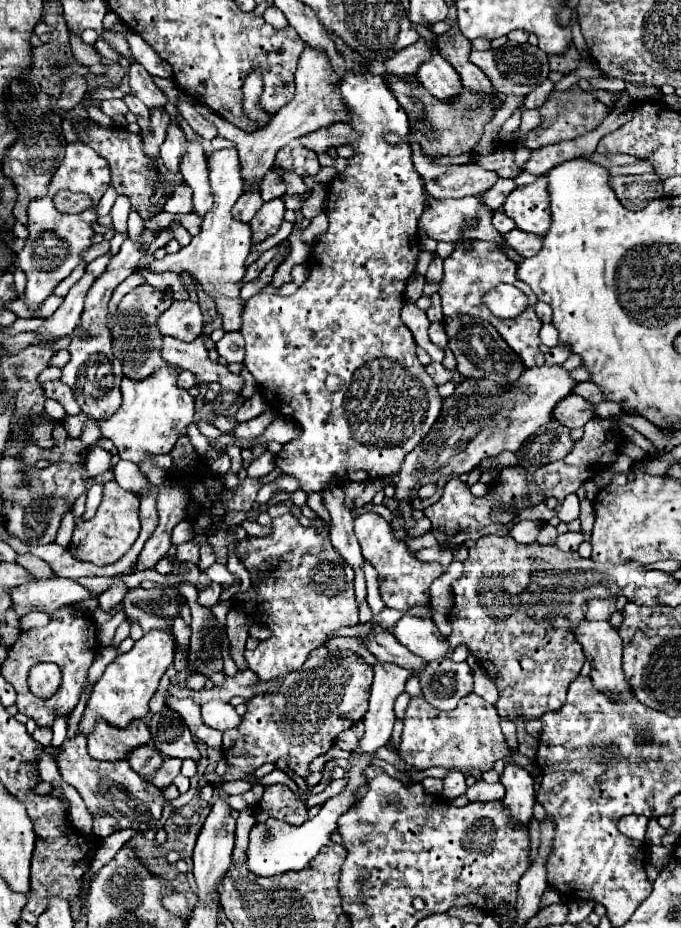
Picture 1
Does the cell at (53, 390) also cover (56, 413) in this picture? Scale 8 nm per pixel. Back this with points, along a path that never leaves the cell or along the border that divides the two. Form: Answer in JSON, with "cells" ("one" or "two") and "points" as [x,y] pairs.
{"cells":"two","points":[[45,398],[50,398],[50,400],[56,400],[56,402],[62,404],[64,410],[66,410],[67,415]]}

